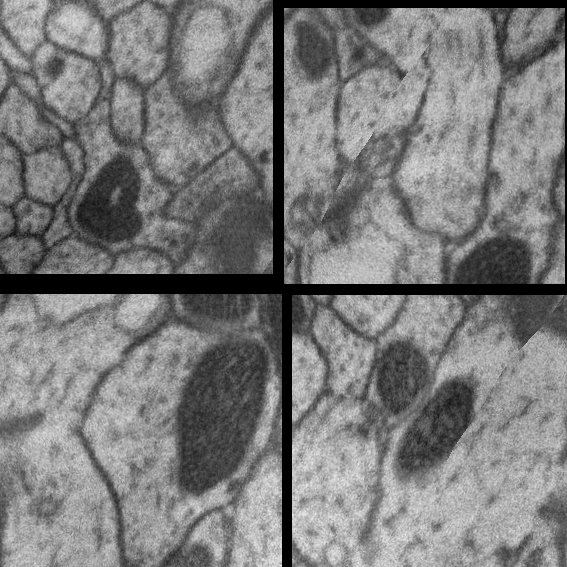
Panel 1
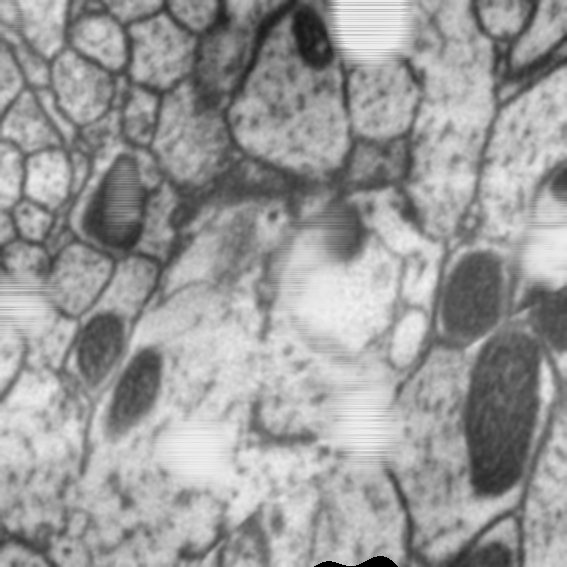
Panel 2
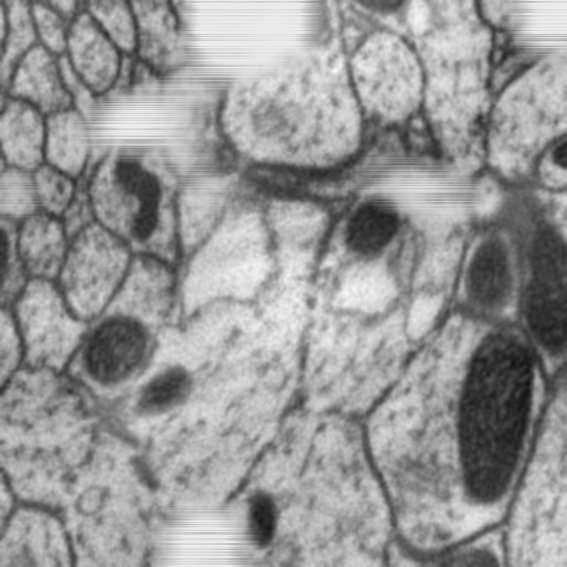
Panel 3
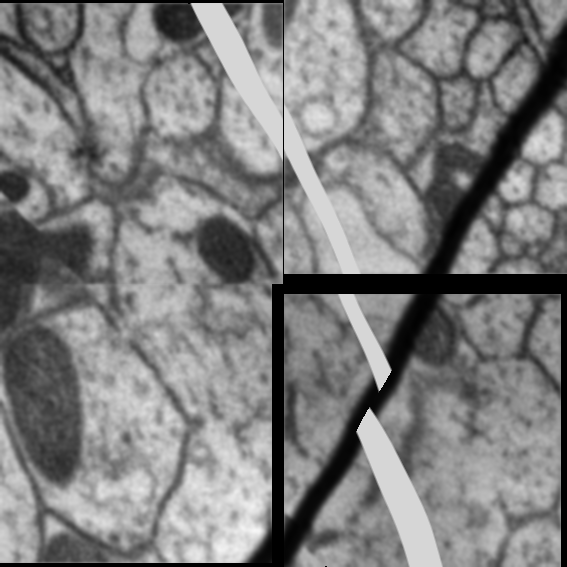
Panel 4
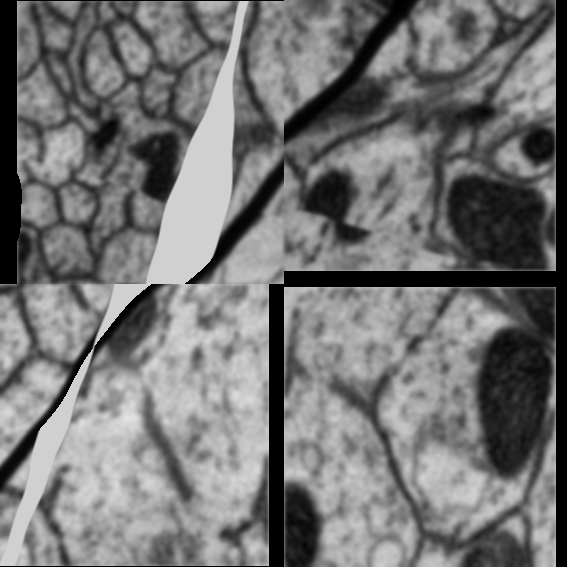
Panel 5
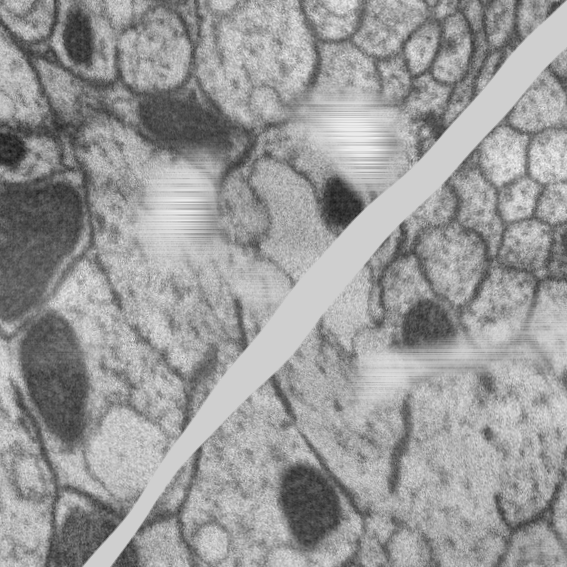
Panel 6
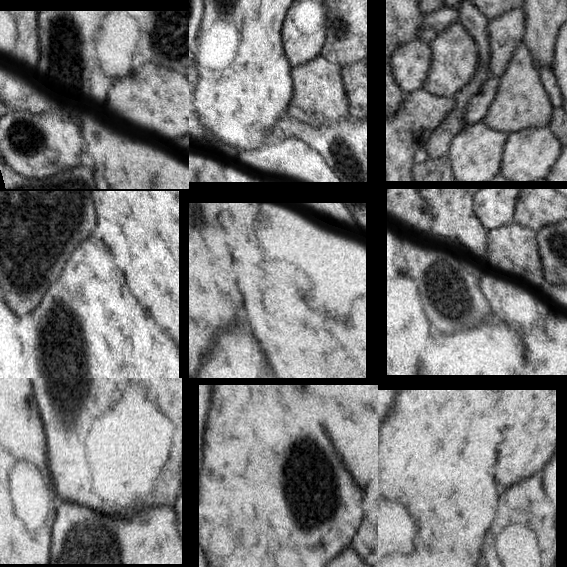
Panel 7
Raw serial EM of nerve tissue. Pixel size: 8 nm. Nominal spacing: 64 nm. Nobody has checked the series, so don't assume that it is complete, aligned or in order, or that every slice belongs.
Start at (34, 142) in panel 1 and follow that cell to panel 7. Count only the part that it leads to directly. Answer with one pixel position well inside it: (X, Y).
(518, 105)

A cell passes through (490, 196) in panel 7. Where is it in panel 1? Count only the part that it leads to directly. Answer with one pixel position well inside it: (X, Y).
(35, 217)

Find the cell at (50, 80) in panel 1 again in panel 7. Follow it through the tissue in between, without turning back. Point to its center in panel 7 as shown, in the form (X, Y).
(452, 57)

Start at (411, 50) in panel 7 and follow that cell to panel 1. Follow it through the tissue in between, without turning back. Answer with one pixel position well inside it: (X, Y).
(72, 24)

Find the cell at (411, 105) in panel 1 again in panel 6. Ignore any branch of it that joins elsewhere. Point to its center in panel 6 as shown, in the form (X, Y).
(155, 55)

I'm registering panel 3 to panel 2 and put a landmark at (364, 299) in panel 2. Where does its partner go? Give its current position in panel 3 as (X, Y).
(386, 281)

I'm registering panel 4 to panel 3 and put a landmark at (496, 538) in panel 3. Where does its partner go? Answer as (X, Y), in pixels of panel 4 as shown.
(48, 528)

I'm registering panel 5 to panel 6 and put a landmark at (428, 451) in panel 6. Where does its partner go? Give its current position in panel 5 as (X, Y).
(140, 438)

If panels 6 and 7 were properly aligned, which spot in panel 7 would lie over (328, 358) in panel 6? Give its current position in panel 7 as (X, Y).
(324, 322)

